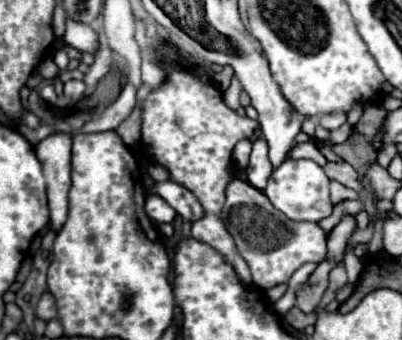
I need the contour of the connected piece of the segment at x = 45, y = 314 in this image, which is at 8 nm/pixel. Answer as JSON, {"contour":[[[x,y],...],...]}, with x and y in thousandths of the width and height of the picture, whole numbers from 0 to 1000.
{"contour":[[[122,859],[102,871],[102,882],[97,882],[97,894],[92,894],[92,912],[87,912],[87,924],[92,924],[92,935],[102,935],[107,947],[122,947],[122,941],[132,941],[132,935],[142,929],[137,876],[132,876]]]}

